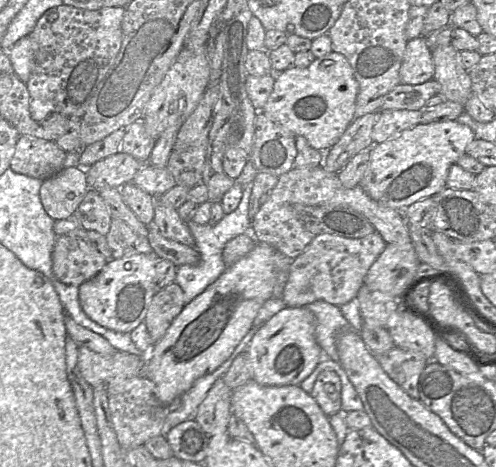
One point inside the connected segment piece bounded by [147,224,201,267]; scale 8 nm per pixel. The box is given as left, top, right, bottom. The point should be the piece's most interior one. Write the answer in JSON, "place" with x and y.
{"place":[179,254]}

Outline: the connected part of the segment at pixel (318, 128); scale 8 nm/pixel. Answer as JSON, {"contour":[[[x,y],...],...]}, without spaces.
{"contour":[[[330,53],[316,58],[308,67],[299,68],[294,65],[275,74],[273,90],[262,111],[275,123],[292,132],[295,136],[303,136],[309,145],[317,150],[332,147],[355,119],[355,104],[359,84],[353,70],[340,53]]]}

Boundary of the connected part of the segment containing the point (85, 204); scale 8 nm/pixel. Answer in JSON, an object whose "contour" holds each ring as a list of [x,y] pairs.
{"contour":[[[89,189],[73,215],[85,231],[95,231],[103,236],[108,234],[111,215],[98,191]]]}

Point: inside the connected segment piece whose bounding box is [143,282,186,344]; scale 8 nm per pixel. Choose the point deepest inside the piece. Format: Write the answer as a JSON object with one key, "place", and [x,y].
{"place":[167,304]}

